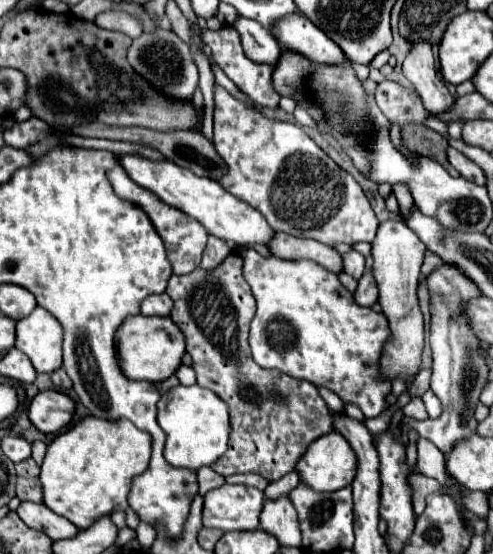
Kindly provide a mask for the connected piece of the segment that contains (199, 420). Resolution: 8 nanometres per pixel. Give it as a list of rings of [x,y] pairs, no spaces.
[[[176,386],[168,390],[158,402],[158,424],[166,434],[164,458],[176,468],[198,470],[202,466],[212,466],[224,452],[228,442],[228,408],[210,390],[194,386]]]

